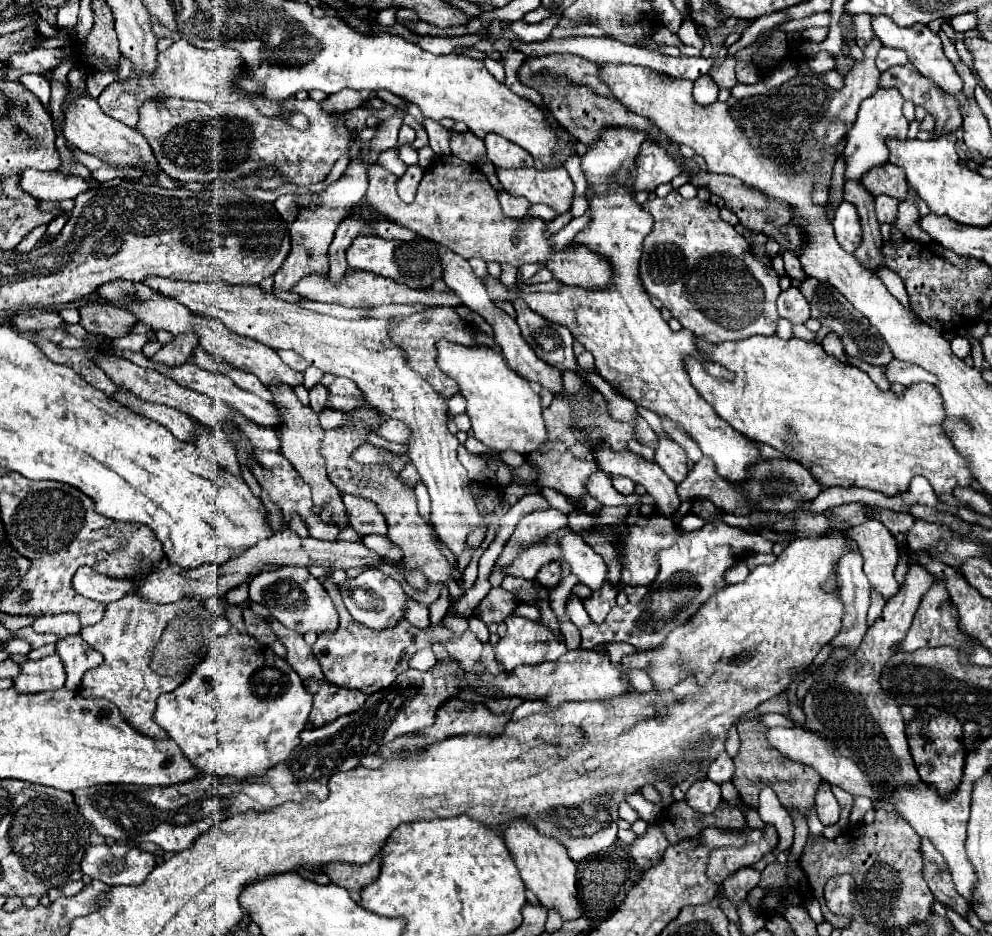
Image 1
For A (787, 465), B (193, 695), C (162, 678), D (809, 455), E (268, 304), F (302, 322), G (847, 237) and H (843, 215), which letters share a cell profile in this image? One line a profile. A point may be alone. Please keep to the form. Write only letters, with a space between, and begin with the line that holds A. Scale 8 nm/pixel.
A
B
C
D
E F
G H

